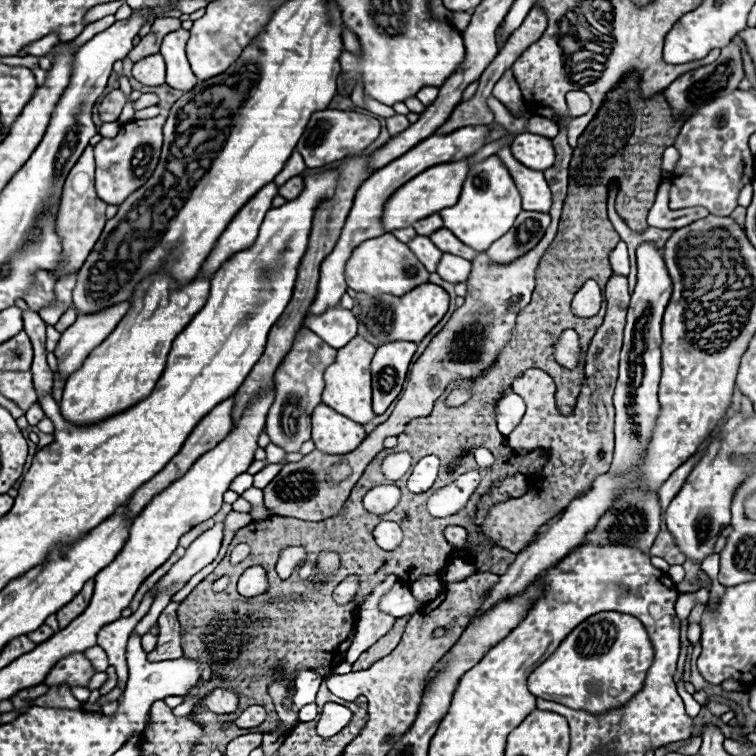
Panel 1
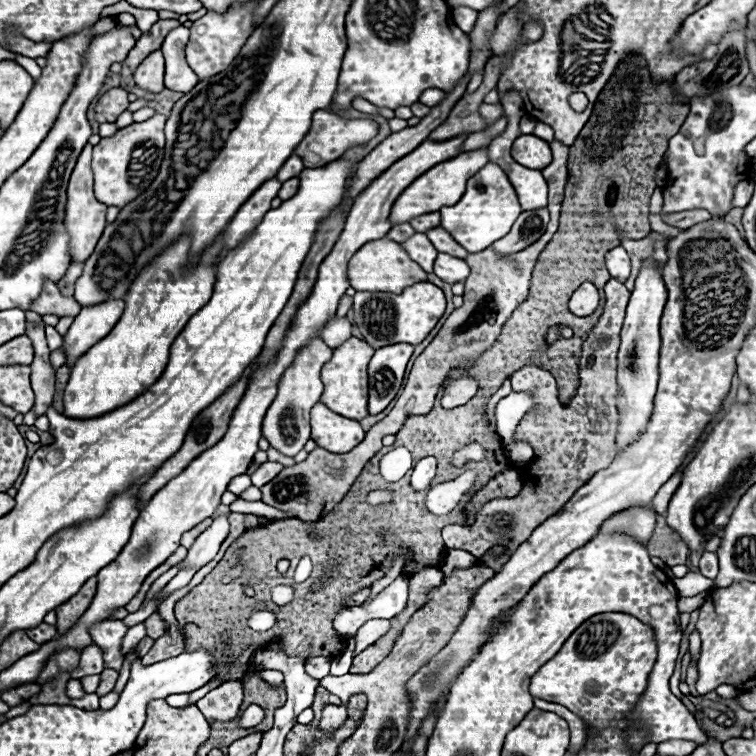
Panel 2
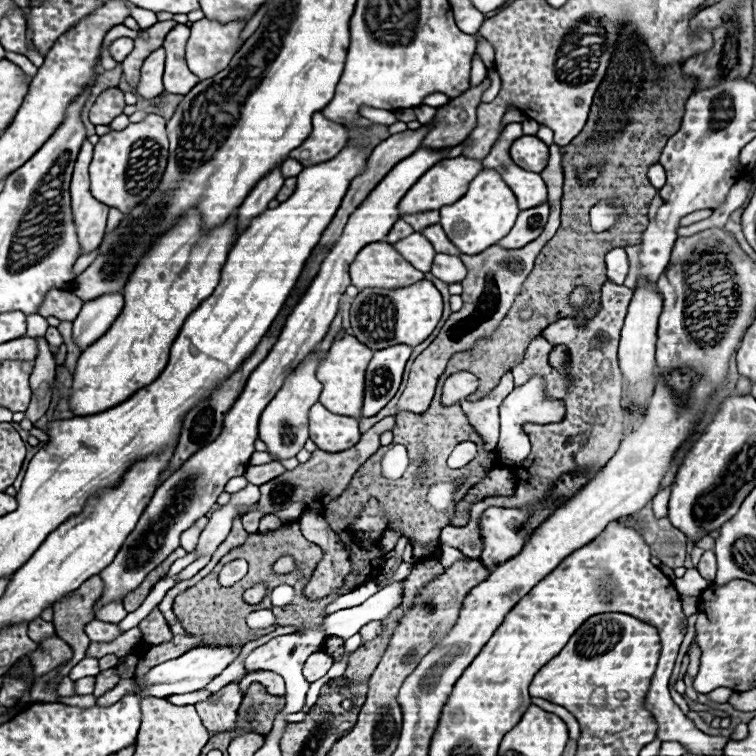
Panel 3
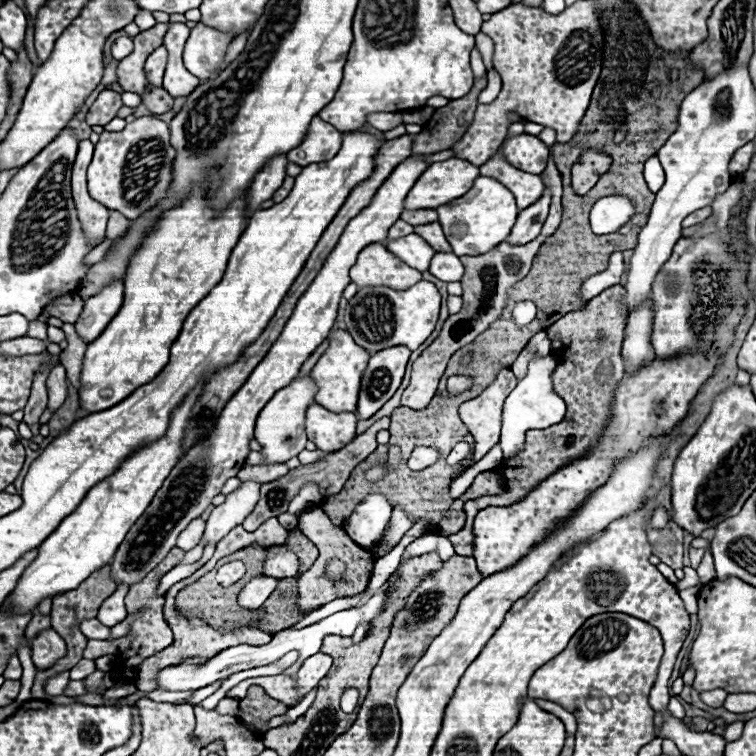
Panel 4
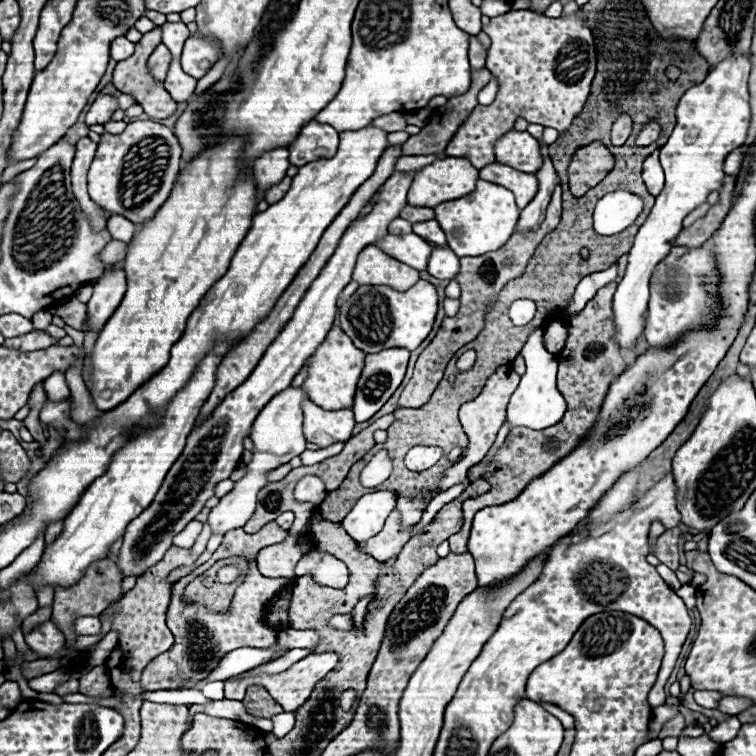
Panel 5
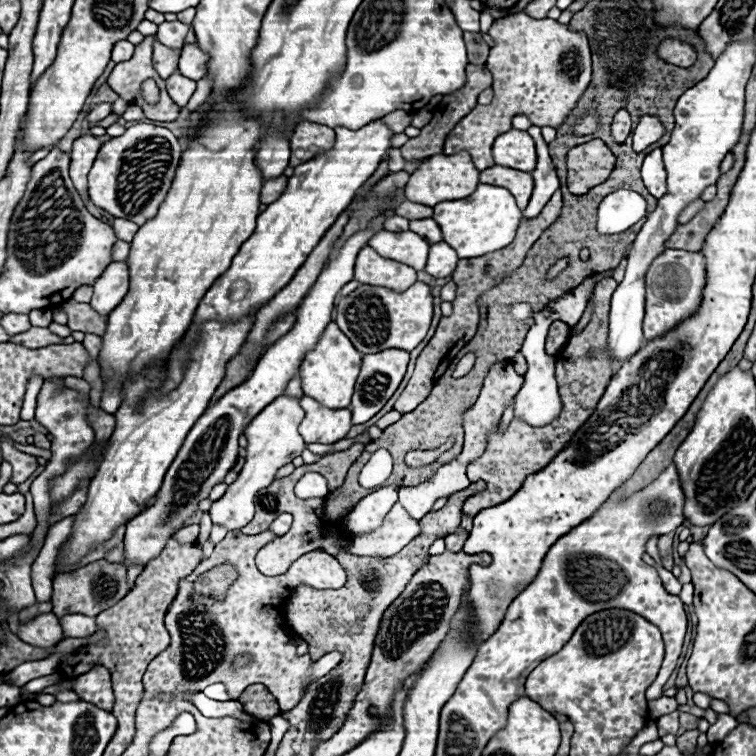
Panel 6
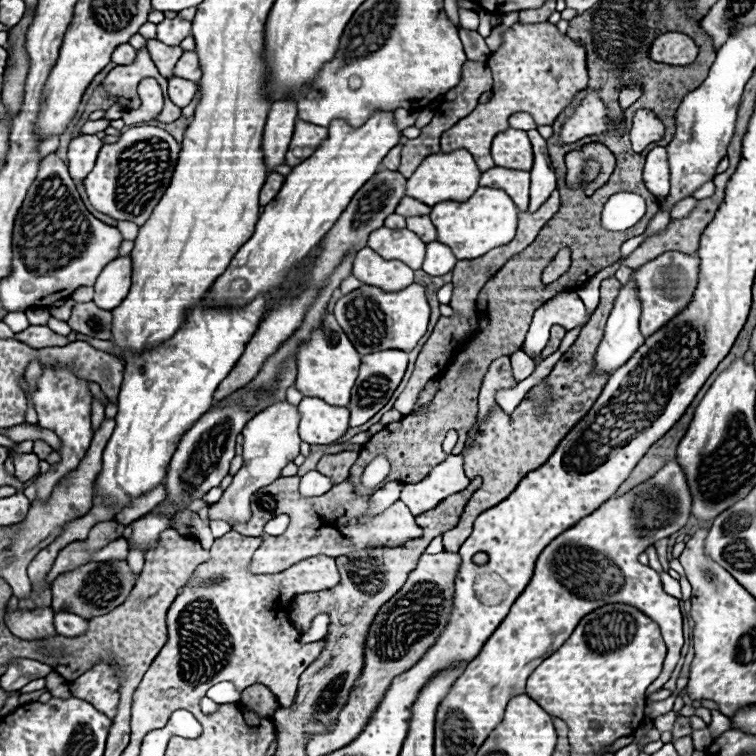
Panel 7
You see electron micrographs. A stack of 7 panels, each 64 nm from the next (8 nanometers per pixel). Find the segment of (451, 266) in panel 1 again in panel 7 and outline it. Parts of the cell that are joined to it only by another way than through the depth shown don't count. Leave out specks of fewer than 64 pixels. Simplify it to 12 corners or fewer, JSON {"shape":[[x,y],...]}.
{"shape":[[426,244],[422,270],[430,276],[444,276],[456,266],[448,246]]}

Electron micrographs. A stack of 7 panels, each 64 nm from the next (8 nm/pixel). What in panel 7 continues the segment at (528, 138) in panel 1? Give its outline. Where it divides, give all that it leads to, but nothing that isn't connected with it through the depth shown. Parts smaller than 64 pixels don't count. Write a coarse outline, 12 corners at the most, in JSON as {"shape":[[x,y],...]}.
{"shape":[[524,130],[494,136],[496,166],[532,170],[532,146]]}

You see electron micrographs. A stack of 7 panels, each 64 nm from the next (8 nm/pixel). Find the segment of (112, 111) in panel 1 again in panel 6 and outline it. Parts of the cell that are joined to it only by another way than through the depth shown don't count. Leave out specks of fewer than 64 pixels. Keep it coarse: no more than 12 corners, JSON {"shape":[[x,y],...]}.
{"shape":[[98,104],[88,112],[88,122],[104,120],[110,116],[110,104]]}

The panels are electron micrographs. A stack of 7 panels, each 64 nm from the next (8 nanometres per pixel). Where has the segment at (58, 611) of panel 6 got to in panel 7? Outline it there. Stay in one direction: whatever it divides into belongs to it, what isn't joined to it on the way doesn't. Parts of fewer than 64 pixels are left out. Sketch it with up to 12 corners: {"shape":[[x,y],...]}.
{"shape":[[88,562],[52,582],[52,610],[94,618],[118,608],[138,574]]}

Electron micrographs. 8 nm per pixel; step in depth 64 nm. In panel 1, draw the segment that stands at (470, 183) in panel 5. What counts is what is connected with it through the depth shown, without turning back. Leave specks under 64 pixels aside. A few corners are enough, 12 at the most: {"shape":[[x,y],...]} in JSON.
{"shape":[[504,138],[464,160],[432,166],[384,206],[386,232],[454,206],[470,166]]}

